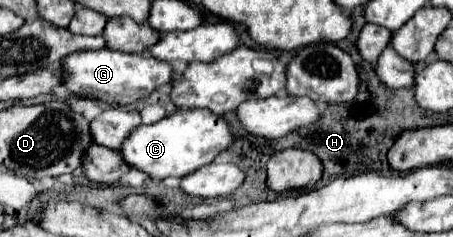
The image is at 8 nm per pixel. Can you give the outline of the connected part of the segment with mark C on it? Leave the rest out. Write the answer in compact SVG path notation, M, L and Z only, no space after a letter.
M177 109L173 115L163 117L153 125L141 125L121 145L121 157L129 167L145 171L151 179L183 177L191 171L207 165L233 143L233 133L223 117L213 115L207 109Z

